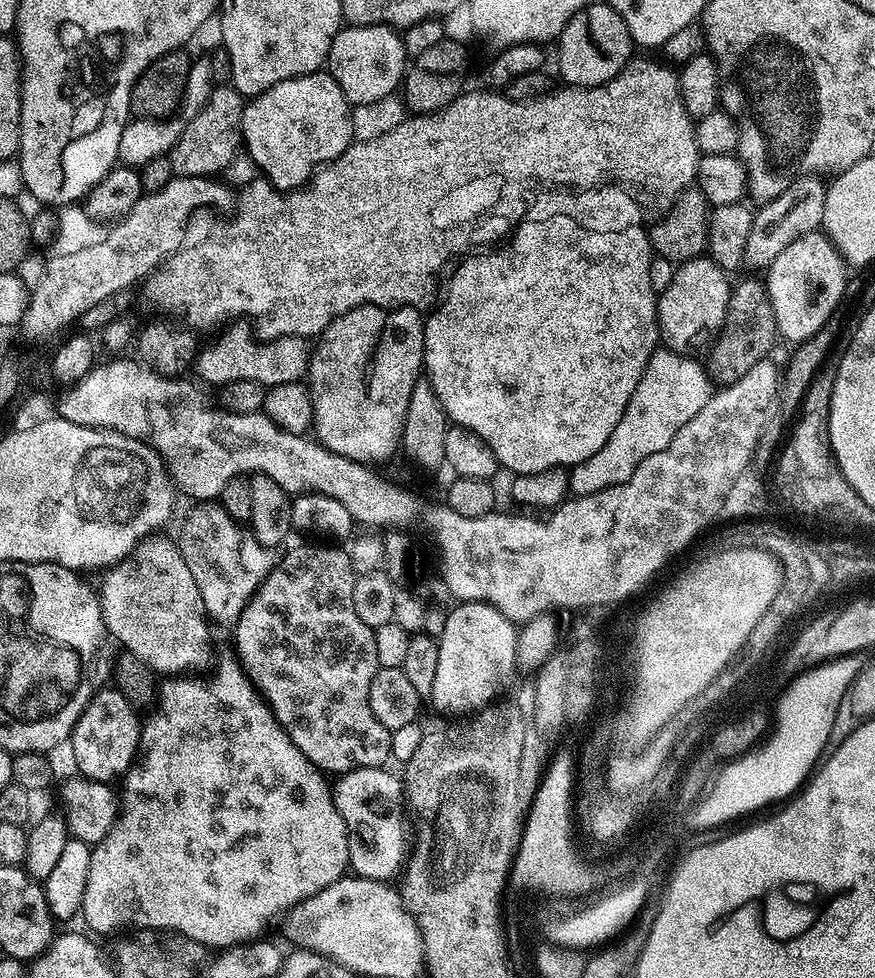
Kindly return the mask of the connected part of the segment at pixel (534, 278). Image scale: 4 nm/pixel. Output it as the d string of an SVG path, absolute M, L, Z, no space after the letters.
M548 220L548 224L528 224L520 228L516 244L505 243L500 247L465 255L455 265L456 273L448 280L448 293L444 301L443 296L439 301L440 309L438 304L431 313L433 316L429 315L424 322L423 371L426 379L434 386L438 402L442 402L449 421L474 430L478 438L485 440L490 450L494 450L496 463L501 469L507 469L517 476L538 474L551 468L567 469L598 454L598 450L606 446L610 434L614 434L614 426L618 426L618 418L622 418L630 402L630 394L634 394L634 386L638 386L646 370L646 362L650 362L661 343L660 323L656 317L658 292L652 289L652 242L643 227L592 236L592 232L580 232L572 220Z

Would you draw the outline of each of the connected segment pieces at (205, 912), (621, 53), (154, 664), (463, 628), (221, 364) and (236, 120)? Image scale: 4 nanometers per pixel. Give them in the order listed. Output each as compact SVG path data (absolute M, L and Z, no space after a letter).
M231 662L232 664L224 664L217 672L213 680L200 680L204 678L168 678L168 680L159 685L158 688L158 705L155 707L156 714L143 721L140 729L140 751L136 754L136 759L132 761L132 765L128 767L127 772L122 777L122 785L124 784L124 792L122 788L122 807L120 815L116 817L116 824L110 830L110 834L106 834L106 838L102 838L102 842L91 845L92 853L90 854L90 875L86 877L86 894L84 895L84 907L82 909L82 920L88 923L87 931L92 932L116 932L119 928L144 928L140 930L152 930L148 928L161 928L159 931L164 934L175 934L185 936L194 942L203 944L209 950L225 950L233 944L239 944L247 941L249 938L259 935L259 932L278 912L283 913L286 909L296 904L299 900L304 900L307 896L312 896L318 890L322 890L326 886L339 880L341 876L349 871L348 863L348 842L349 835L346 826L342 822L342 818L338 814L335 804L332 803L332 795L330 786L324 780L317 769L313 768L312 764L300 753L298 746L294 746L294 742L286 733L284 727L276 721L276 716L269 711L267 704L254 691L249 684L247 677L244 674L243 668L239 663Z
M594 2L583 8L560 31L560 76L565 85L574 88L593 88L605 84L621 72L634 56L634 45L626 22L607 2Z
M153 534L143 540L129 559L112 565L103 573L104 585L99 585L100 609L108 627L109 637L120 644L129 656L136 656L157 674L200 674L212 660L212 644L208 641L209 621L206 619L202 594L194 584L193 575L179 552L175 539Z
M460 602L457 608L449 611L445 618L445 629L438 643L438 674L434 674L434 686L430 693L432 704L440 712L449 712L452 718L460 718L465 714L475 714L487 708L512 684L518 673L516 662L517 625L507 620L497 608L489 604Z
M232 322L217 340L201 347L194 357L194 369L205 380L203 383L227 386L239 380L253 380L265 386L300 382L308 374L310 348L303 336L280 336L277 340L258 338L253 325Z
M231 86L213 87L206 106L193 120L189 120L186 130L178 138L178 142L170 153L172 157L172 170L178 176L210 176L215 177L236 156L236 151L242 148L242 133L240 131L240 115L244 113L246 100L235 88Z

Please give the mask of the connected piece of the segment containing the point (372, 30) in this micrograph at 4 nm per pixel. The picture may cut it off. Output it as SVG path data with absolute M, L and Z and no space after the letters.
M353 24L341 27L330 46L326 71L338 82L349 105L378 102L401 87L406 71L404 37L386 24Z

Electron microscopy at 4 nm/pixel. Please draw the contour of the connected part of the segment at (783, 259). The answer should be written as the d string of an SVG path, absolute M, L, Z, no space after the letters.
M817 230L790 242L766 270L768 297L774 306L776 330L791 342L809 340L833 319L836 307L848 288L849 265L823 231Z

